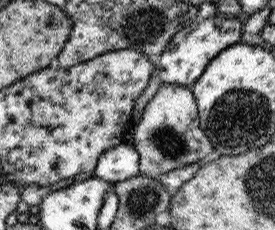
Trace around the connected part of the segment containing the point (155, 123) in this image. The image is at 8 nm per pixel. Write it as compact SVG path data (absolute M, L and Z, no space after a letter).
M162 83L146 105L140 122L133 125L132 138L140 155L139 175L152 178L197 162L214 151L212 141L201 127L197 99L191 87L182 84Z

